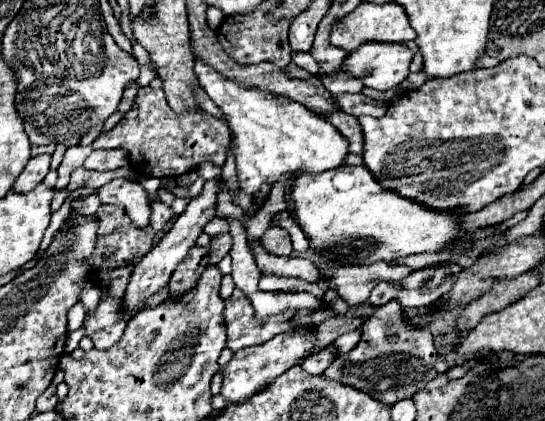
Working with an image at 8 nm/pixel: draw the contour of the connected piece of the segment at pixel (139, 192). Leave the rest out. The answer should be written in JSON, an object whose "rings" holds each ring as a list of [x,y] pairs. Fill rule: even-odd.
{"rings":[[[112,180],[98,190],[98,196],[100,196],[102,204],[122,206],[134,226],[138,226],[138,228],[150,226],[152,202],[140,182]]]}

